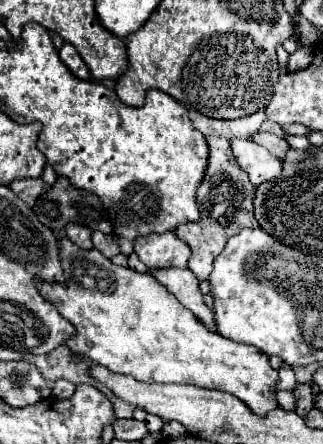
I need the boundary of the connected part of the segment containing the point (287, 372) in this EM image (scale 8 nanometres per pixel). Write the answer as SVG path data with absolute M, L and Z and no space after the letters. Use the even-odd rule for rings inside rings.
M282 363L281 368L278 370L279 381L278 385L276 385L275 392L280 390L290 390L294 389L294 385L296 385L295 374L292 368L286 364Z

